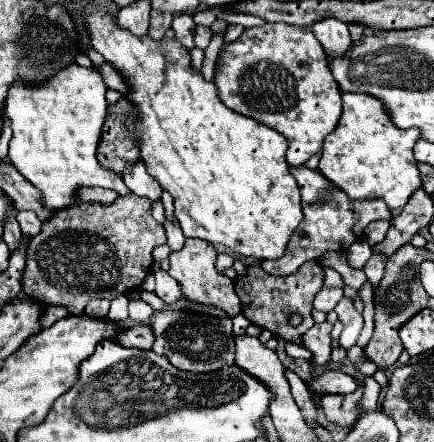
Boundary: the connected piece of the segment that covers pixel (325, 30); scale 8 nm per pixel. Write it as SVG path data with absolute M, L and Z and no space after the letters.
M319 20L319 24L313 24L311 28L329 56L345 54L351 46L347 24L343 24L341 20Z

